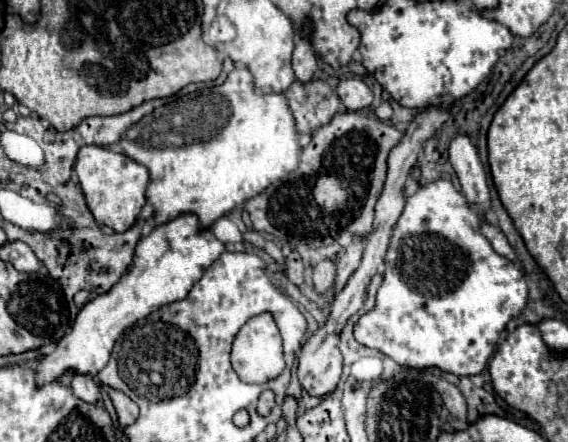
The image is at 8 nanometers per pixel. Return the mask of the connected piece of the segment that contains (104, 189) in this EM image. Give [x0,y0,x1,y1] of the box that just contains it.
[75,145,149,233]

